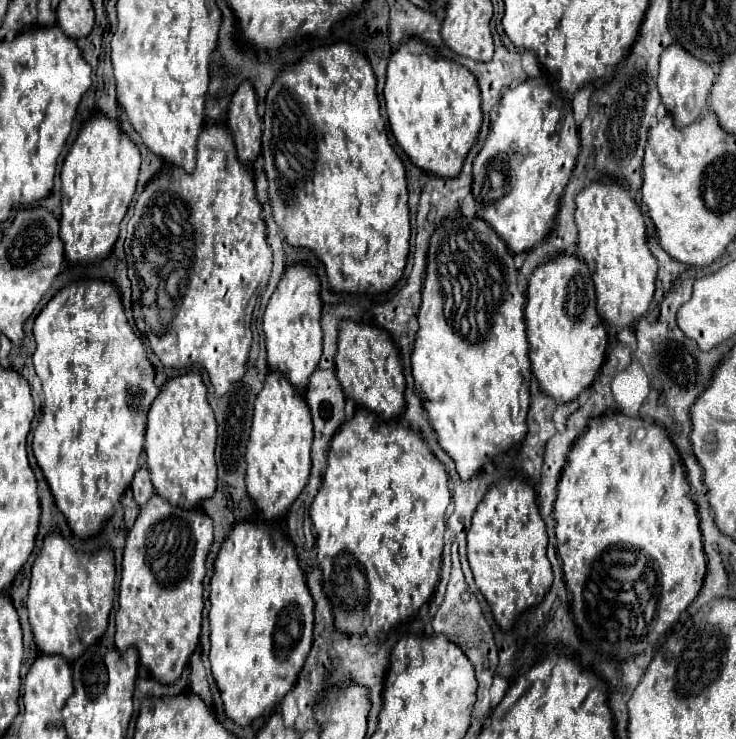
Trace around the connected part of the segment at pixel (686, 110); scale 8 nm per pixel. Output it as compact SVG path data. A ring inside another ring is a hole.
M673 43L663 51L661 61L659 61L659 77L657 77L657 87L663 105L669 109L669 113L675 117L675 123L679 127L685 127L701 117L701 111L707 107L707 97L713 87L715 73L707 63L701 63L699 59L693 59L689 51L685 51L679 43Z

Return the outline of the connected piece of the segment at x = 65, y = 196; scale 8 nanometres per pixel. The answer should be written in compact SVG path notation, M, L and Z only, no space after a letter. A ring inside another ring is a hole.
M97 113L83 123L61 169L59 235L65 243L65 257L69 261L91 263L111 253L119 237L119 223L135 193L139 165L141 153L117 121L105 113Z

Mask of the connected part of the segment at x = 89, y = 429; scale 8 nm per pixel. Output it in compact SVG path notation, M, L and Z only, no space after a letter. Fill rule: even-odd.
M75 281L59 289L37 315L33 335L37 343L33 367L45 395L43 417L33 431L33 453L71 531L85 539L97 533L103 521L113 515L115 503L131 485L131 479L139 469L147 411L159 395L159 389L153 383L155 369L147 359L141 339L131 329L121 295L111 281Z

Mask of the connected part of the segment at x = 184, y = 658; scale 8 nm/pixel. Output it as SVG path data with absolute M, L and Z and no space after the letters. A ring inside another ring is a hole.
M153 495L149 499L149 503L145 507L141 507L137 521L133 525L133 529L127 535L127 543L125 543L125 553L123 553L123 571L121 571L121 585L119 585L119 609L115 613L115 623L117 623L117 631L115 631L115 647L119 651L125 651L127 647L137 647L139 651L139 659L145 667L151 669L151 673L155 675L155 679L159 679L161 683L173 683L179 679L183 667L187 665L191 653L195 651L197 643L199 643L199 633L201 633L201 611L203 611L203 579L205 579L205 557L209 553L209 547L213 543L213 523L209 519L209 515L205 515L199 509L181 509L181 507L173 507L169 501L161 499L159 495Z

